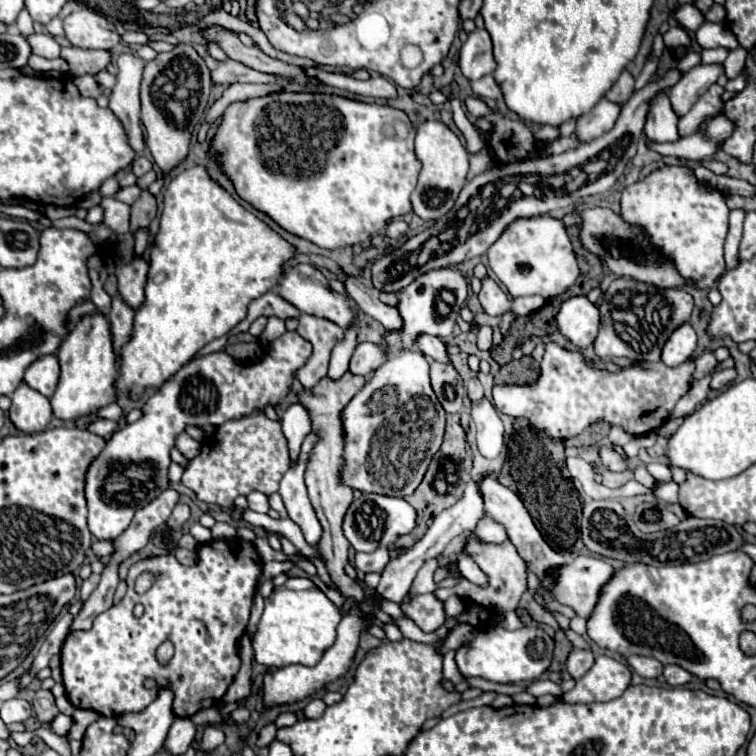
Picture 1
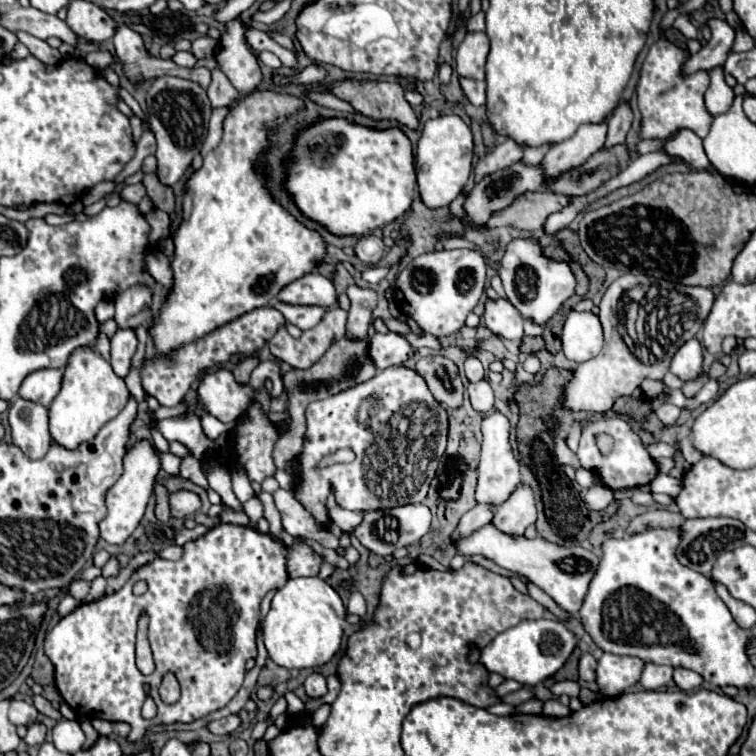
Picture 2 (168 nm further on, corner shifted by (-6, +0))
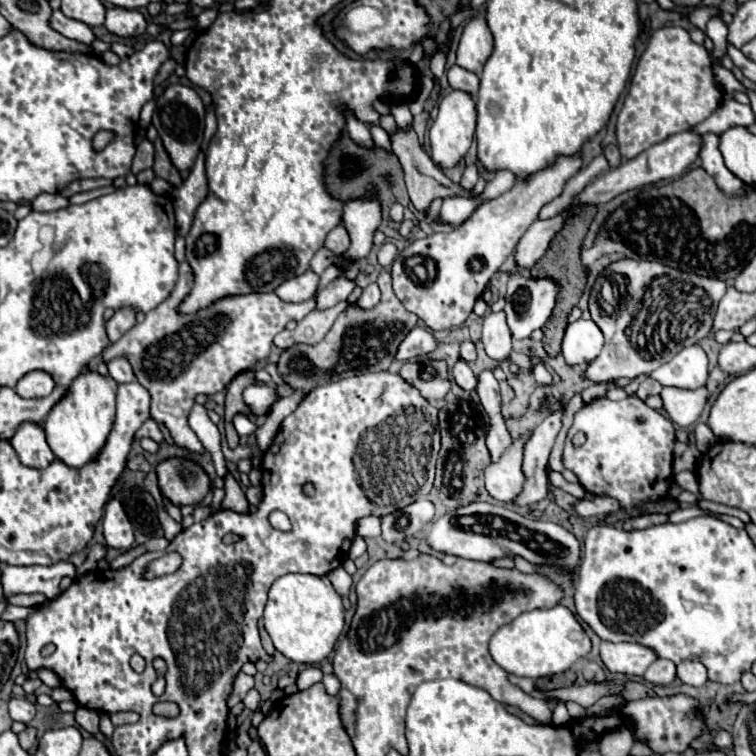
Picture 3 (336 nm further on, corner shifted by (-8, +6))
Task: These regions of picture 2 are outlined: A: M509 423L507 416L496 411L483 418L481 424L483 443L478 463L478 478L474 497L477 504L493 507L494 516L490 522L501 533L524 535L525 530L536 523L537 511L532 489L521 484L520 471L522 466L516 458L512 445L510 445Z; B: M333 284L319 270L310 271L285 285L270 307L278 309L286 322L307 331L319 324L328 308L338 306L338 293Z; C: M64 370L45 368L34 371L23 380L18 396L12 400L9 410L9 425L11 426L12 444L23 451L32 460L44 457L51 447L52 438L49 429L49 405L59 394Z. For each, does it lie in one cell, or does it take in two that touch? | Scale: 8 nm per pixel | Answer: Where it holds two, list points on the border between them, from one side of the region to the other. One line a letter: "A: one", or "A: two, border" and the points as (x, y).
A: two, border (520, 483), (504, 501), (493, 508)
B: two, border (276, 300), (282, 300), (289, 304), (322, 305), (327, 308)
C: two, border (18, 396), (34, 400), (48, 408)

